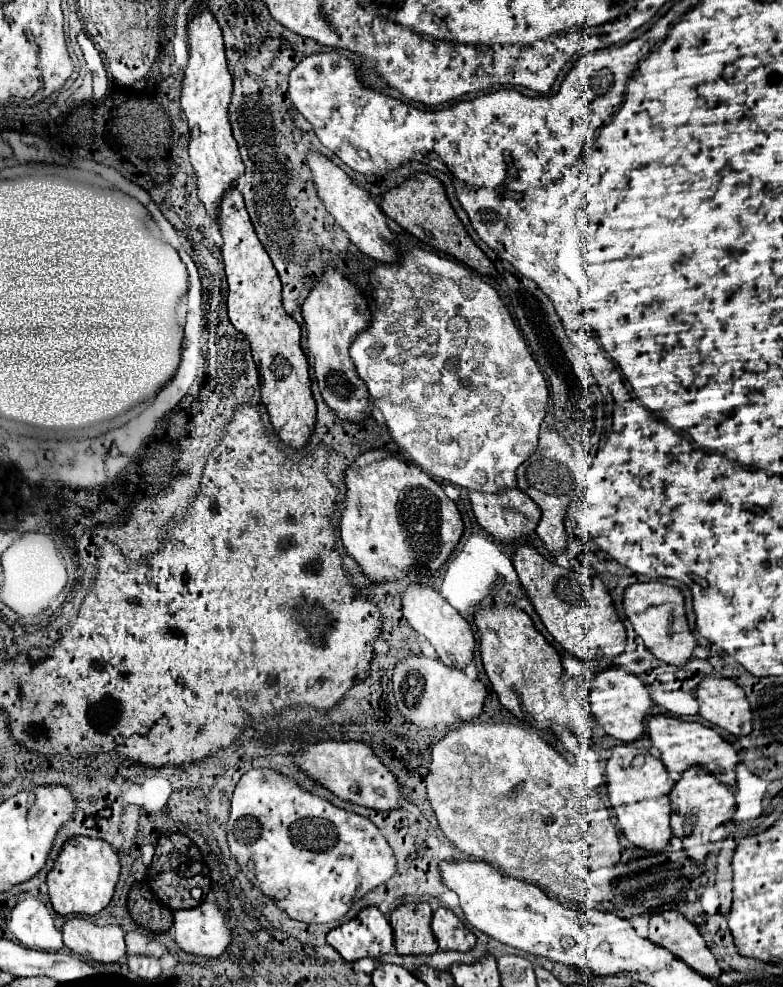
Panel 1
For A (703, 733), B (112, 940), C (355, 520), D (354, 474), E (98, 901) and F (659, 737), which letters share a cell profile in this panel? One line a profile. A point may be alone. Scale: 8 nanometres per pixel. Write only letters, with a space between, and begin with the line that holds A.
A F
B
C D
E

